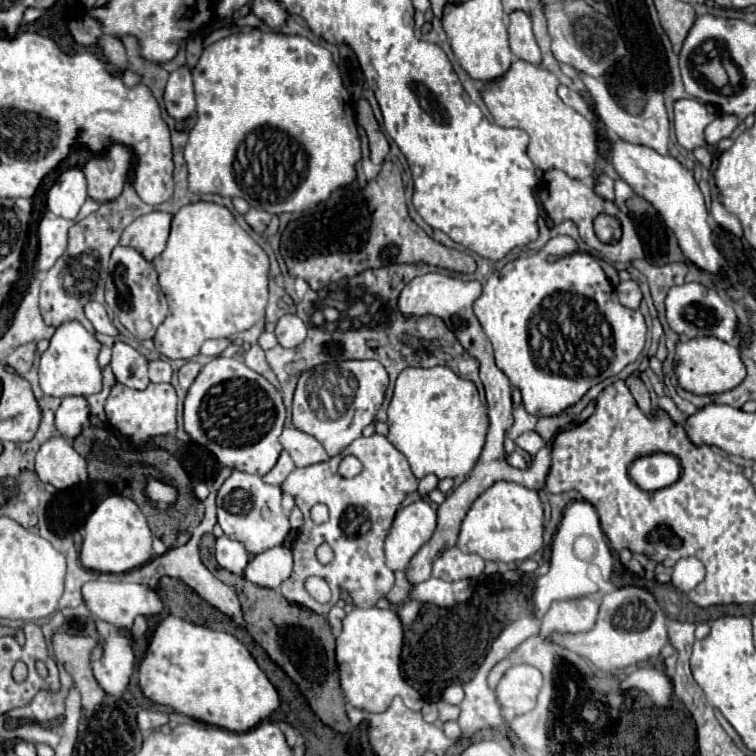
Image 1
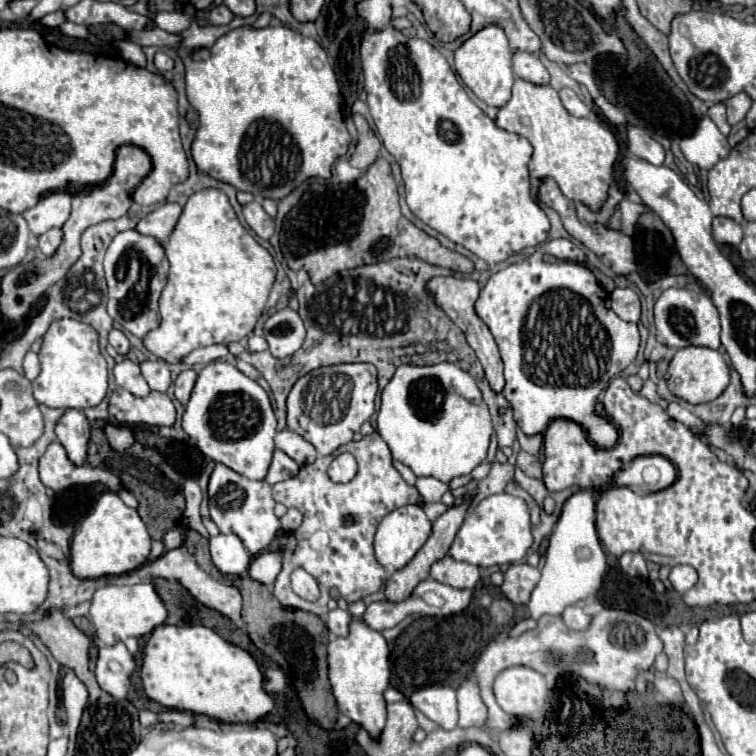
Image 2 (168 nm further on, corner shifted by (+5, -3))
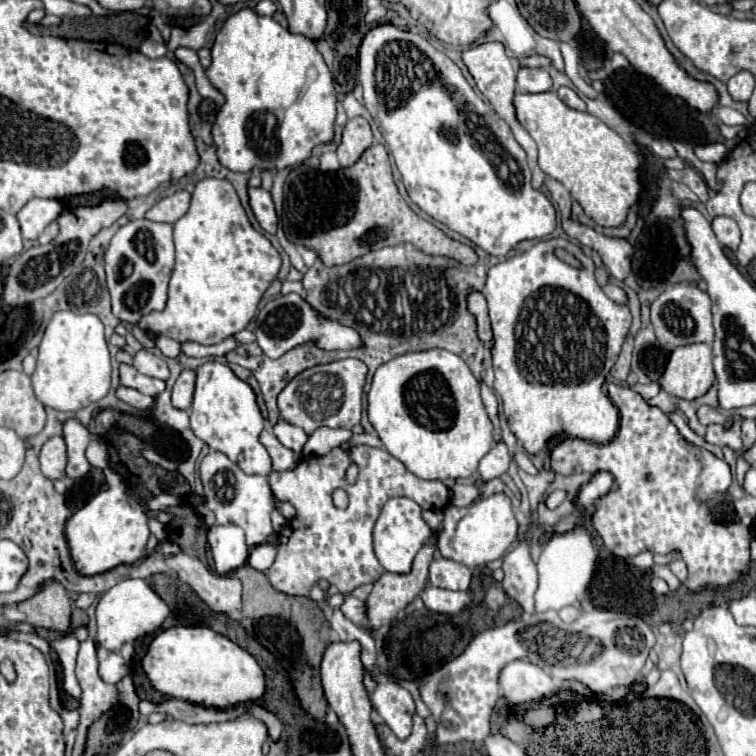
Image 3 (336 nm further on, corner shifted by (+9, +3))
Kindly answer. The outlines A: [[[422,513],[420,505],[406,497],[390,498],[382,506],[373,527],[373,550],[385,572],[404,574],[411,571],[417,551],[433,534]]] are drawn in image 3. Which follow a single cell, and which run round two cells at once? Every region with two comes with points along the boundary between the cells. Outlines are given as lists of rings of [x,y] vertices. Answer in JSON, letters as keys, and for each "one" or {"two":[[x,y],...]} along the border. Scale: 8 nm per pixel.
{"A":"one"}

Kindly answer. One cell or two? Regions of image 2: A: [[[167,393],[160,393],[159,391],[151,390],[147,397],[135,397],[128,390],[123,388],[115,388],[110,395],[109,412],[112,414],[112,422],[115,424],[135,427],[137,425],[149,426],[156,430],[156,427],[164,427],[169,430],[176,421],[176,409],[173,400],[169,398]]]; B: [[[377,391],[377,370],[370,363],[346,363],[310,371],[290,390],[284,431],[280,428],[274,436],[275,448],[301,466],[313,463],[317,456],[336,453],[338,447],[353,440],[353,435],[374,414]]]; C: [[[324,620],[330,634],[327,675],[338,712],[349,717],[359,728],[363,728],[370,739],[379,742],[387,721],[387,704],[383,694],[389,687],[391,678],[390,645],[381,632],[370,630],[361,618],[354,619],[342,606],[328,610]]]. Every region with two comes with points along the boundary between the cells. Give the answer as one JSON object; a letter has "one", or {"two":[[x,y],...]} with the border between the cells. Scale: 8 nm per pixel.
{"A":"one","B":{"two":[[285,426],[305,438],[315,448],[317,455]]},"C":{"two":[[353,618],[349,623],[348,633],[345,636],[330,637]]}}

